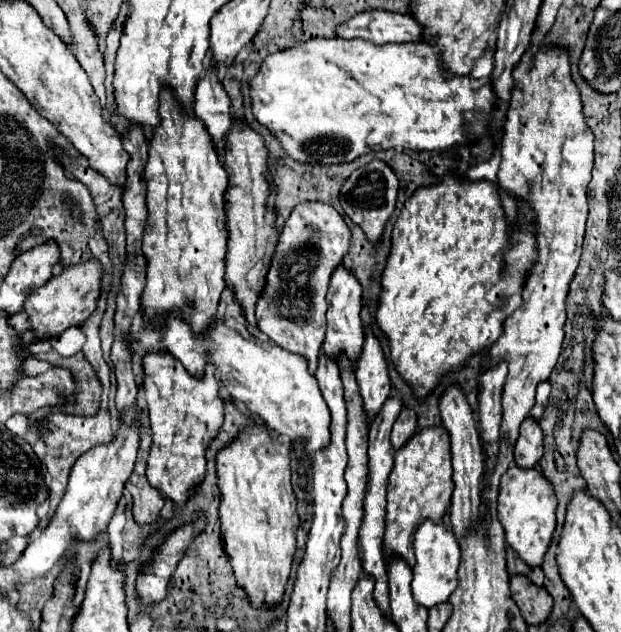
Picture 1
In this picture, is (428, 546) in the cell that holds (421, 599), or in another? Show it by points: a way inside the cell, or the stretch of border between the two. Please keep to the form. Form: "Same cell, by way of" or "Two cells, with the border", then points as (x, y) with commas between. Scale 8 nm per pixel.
Same cell, by way of (427, 591), (418, 552)

